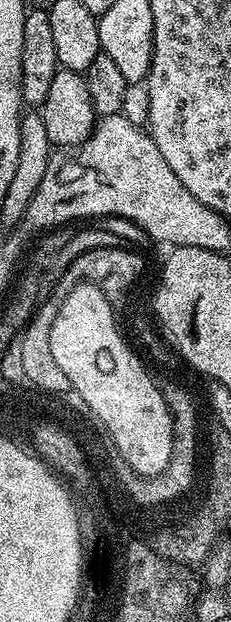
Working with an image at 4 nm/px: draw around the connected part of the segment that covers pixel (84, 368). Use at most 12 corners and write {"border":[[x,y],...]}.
{"border":[[76,282],[50,330],[72,383],[140,477],[172,456],[161,385],[102,290]]}

